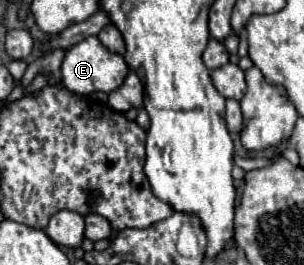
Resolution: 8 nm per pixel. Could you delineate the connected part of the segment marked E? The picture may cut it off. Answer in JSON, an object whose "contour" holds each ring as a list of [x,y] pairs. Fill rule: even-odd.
{"contour":[[[87,37],[85,41],[67,49],[61,65],[61,79],[69,91],[79,95],[91,95],[95,91],[111,93],[123,83],[123,79],[127,77],[127,71],[129,67],[123,55],[111,55],[111,51],[107,51],[107,47],[103,47],[103,43],[99,43],[97,37]]]}

